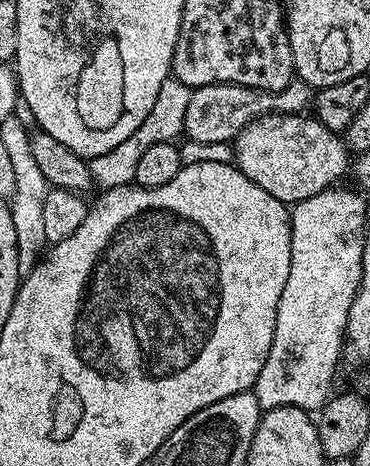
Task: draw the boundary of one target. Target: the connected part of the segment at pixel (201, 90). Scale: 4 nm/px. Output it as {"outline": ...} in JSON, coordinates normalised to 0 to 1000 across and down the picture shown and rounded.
{"outline":[[[795,170],[776,187],[749,200],[716,200],[705,191],[681,191],[654,182],[551,182],[522,193],[516,230],[500,258],[497,292],[511,303],[549,307],[622,307],[641,300],[654,281],[673,275],[686,260],[722,251],[732,242],[808,242],[849,223],[846,185],[811,170]]]}

